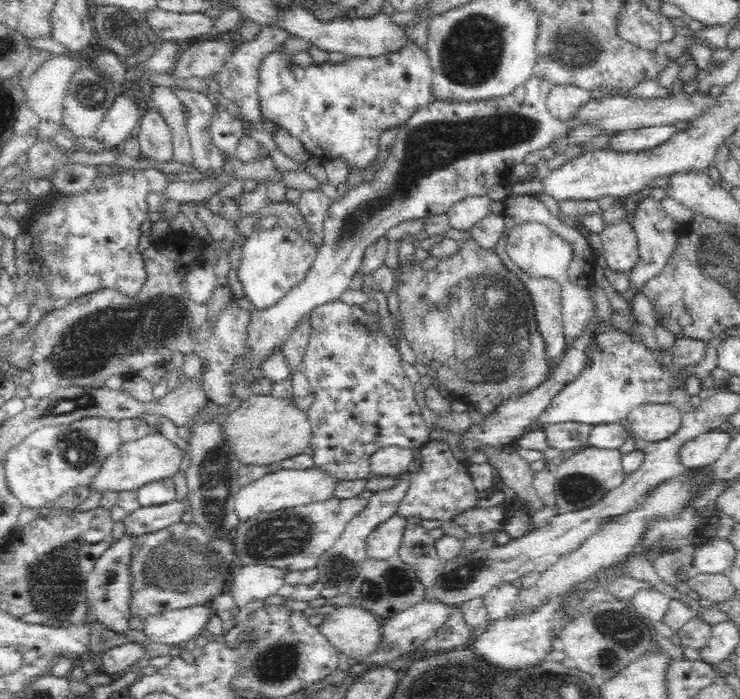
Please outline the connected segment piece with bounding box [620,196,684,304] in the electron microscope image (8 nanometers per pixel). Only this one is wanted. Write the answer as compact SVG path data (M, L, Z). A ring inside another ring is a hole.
M651 196L641 199L635 210L634 230L638 236L638 263L630 271L630 286L624 294L620 295L626 302L632 304L632 298L636 292L643 291L646 288L646 282L662 273L667 259L670 258L671 252L675 250L677 234L680 234L683 226L672 218L662 207L661 201L653 199Z

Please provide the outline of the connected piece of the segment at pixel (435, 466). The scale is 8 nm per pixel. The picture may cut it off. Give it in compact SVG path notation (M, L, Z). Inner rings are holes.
M429 440L417 451L417 459L421 461L421 467L411 474L411 485L397 508L400 516L450 521L456 514L476 506L477 488L473 485L467 464L454 457L446 442Z

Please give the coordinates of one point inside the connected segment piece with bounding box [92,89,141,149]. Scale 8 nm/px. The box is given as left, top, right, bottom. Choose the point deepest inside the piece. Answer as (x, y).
(119, 123)

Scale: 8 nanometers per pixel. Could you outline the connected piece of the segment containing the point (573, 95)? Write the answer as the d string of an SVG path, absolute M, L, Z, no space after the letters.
M554 85L548 94L547 107L556 118L572 119L590 99L592 95L588 90L574 85Z

